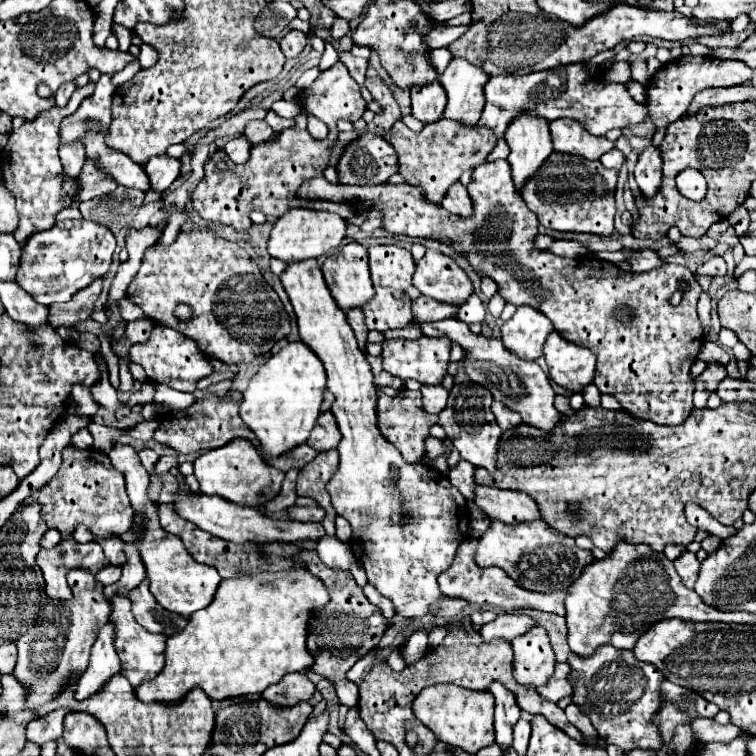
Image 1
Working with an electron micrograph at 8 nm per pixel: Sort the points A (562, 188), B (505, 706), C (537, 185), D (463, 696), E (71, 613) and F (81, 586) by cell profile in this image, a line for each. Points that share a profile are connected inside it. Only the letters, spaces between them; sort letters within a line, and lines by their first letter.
A C
B
D
E F

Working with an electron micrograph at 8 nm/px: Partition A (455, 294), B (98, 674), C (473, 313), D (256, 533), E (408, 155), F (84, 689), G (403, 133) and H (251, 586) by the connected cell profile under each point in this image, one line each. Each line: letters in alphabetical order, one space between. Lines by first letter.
A
B F
C
D
E G
H

